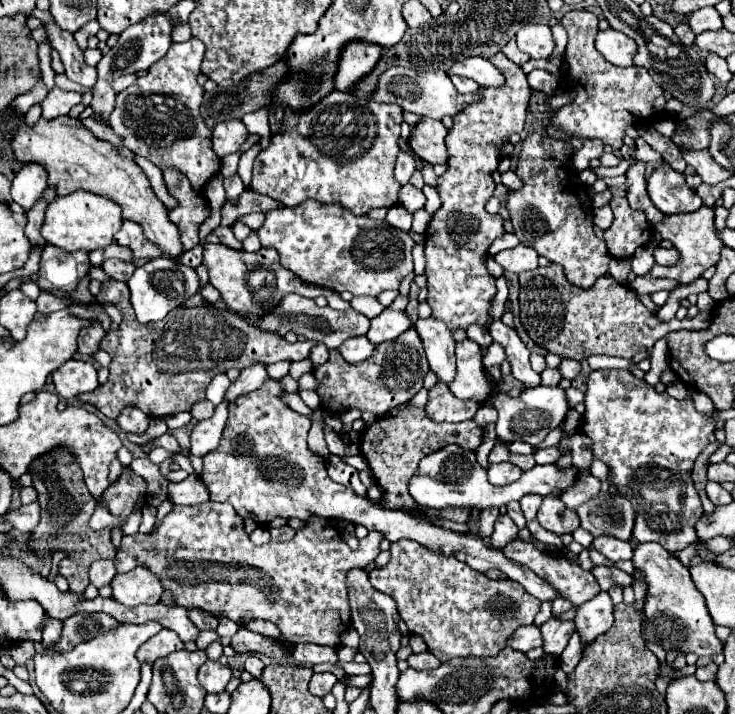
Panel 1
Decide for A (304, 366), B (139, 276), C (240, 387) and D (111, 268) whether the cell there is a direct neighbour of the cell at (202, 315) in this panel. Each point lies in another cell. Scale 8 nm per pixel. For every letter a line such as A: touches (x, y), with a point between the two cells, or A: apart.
A: touches (299, 360)
B: touches (157, 321)
C: touches (254, 363)
D: touches (118, 280)

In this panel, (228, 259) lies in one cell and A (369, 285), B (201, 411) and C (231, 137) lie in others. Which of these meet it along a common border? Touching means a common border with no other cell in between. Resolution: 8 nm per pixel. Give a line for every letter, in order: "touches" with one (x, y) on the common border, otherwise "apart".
A: touches (296, 274)
B: apart
C: apart

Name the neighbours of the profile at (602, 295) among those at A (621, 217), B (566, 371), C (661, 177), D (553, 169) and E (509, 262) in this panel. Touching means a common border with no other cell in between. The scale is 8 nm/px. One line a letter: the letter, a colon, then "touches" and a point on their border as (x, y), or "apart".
A: apart
B: touches (571, 358)
C: apart
D: touches (572, 283)
E: touches (528, 270)

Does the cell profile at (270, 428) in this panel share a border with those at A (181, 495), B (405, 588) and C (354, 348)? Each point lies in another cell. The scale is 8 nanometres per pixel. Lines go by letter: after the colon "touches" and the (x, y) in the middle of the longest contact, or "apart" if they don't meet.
A: touches (204, 485)
B: touches (441, 552)
C: apart

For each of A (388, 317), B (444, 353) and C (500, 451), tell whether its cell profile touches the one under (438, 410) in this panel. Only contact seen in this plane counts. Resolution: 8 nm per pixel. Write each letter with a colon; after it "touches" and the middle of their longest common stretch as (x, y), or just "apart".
A: apart
B: touches (443, 383)
C: apart

